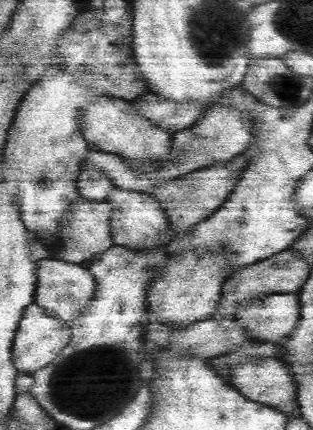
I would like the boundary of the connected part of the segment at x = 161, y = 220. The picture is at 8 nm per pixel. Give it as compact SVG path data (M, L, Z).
M113 186L105 200L112 206L111 217L114 221L111 223L111 234L115 245L130 249L142 247L147 240L159 239L160 233L168 229L168 220L160 202L149 194Z

